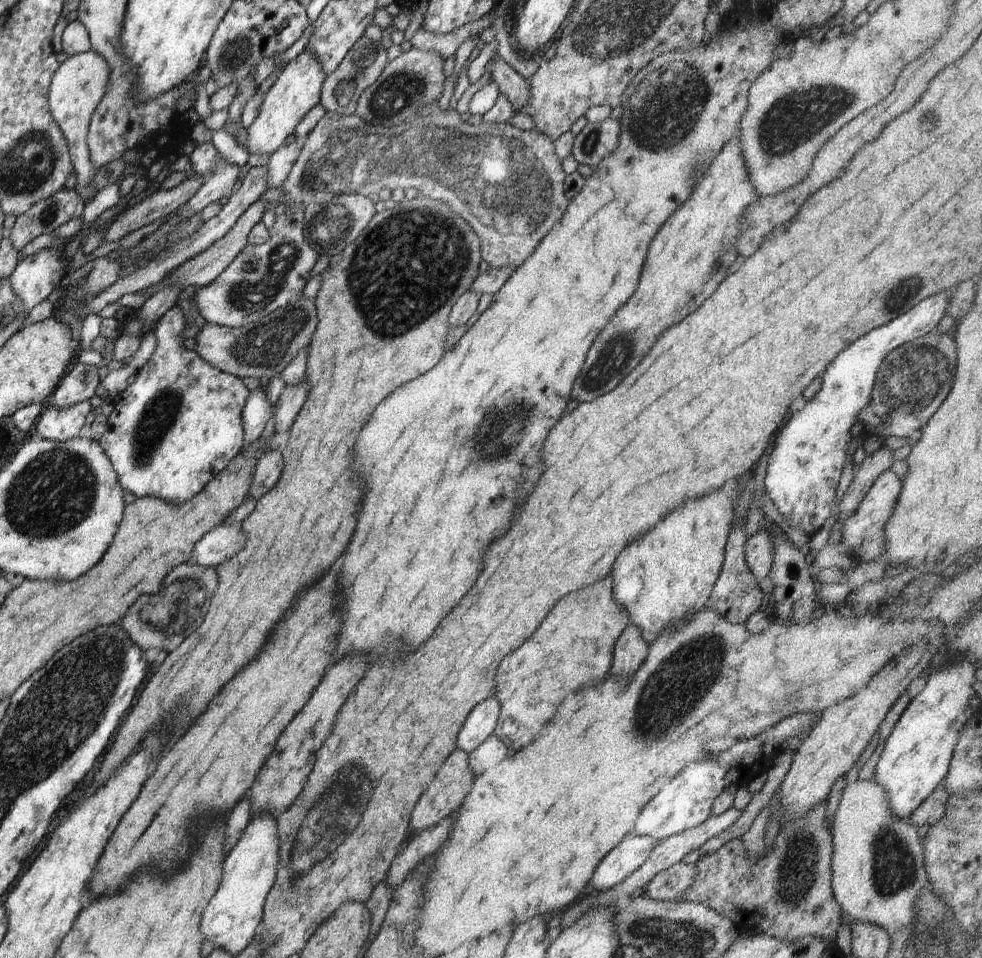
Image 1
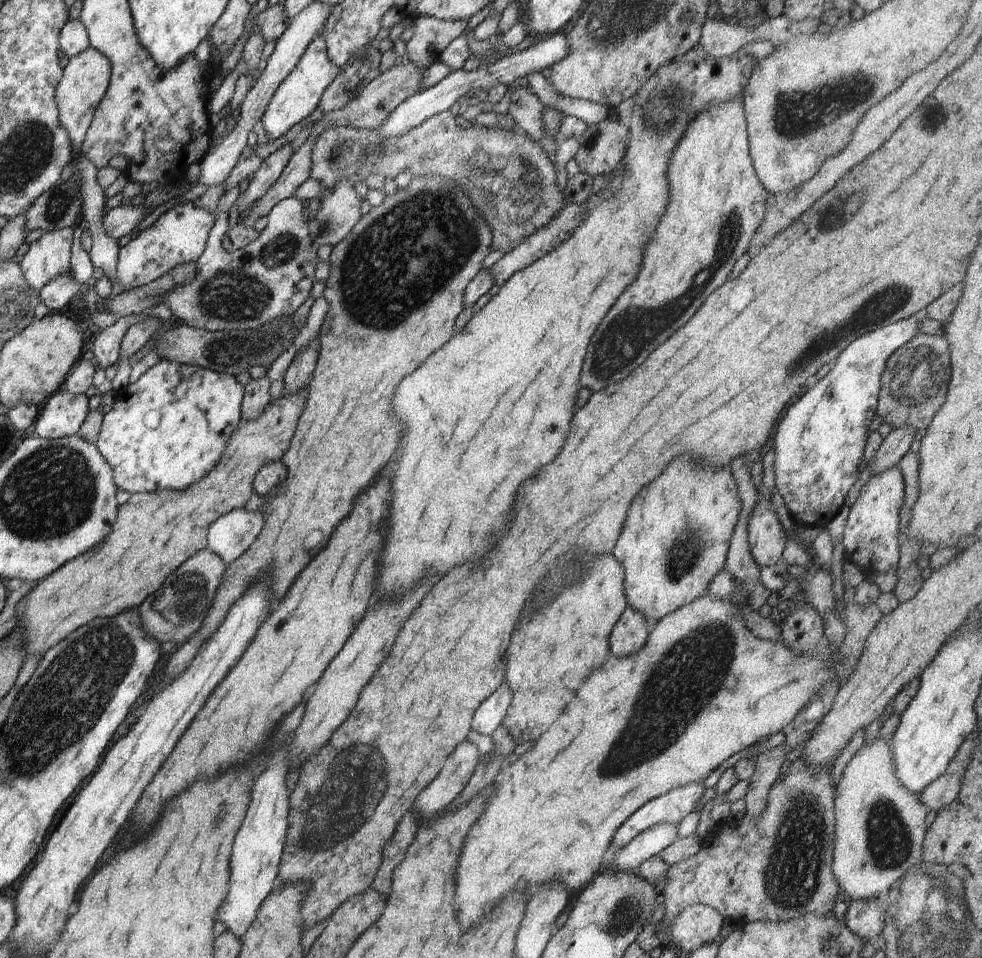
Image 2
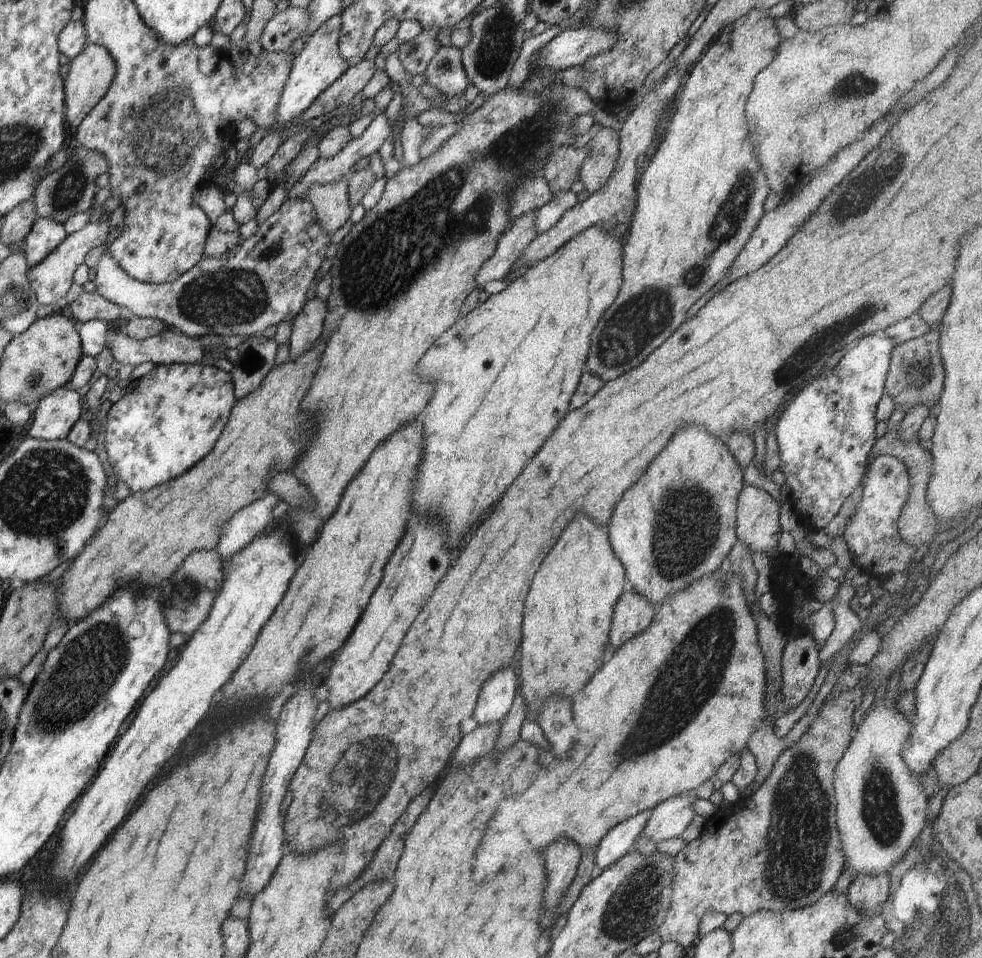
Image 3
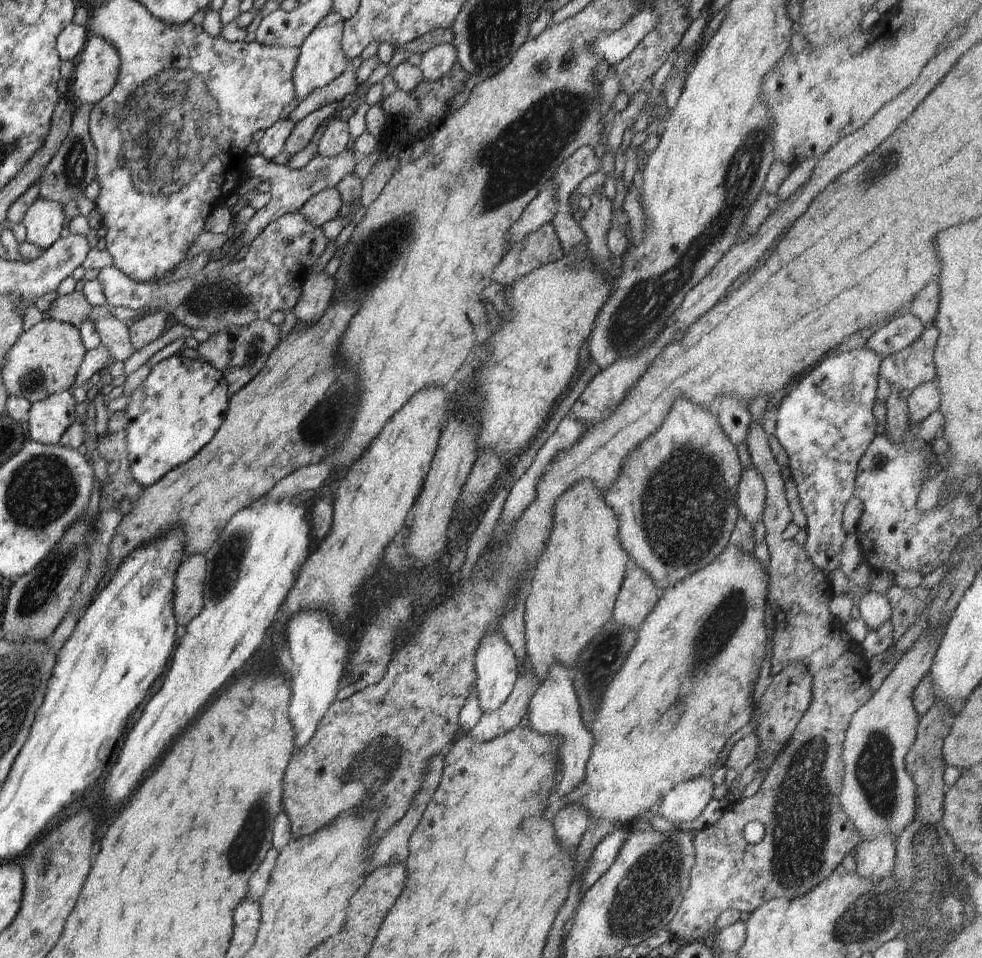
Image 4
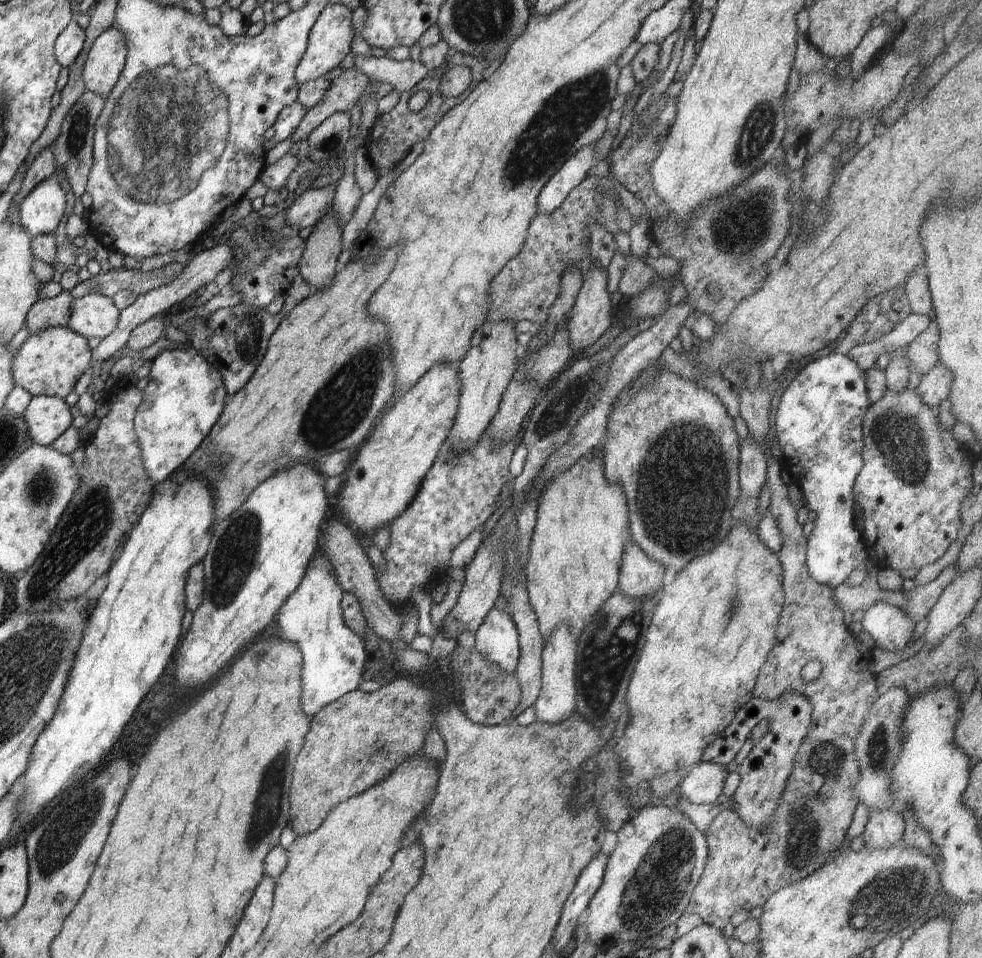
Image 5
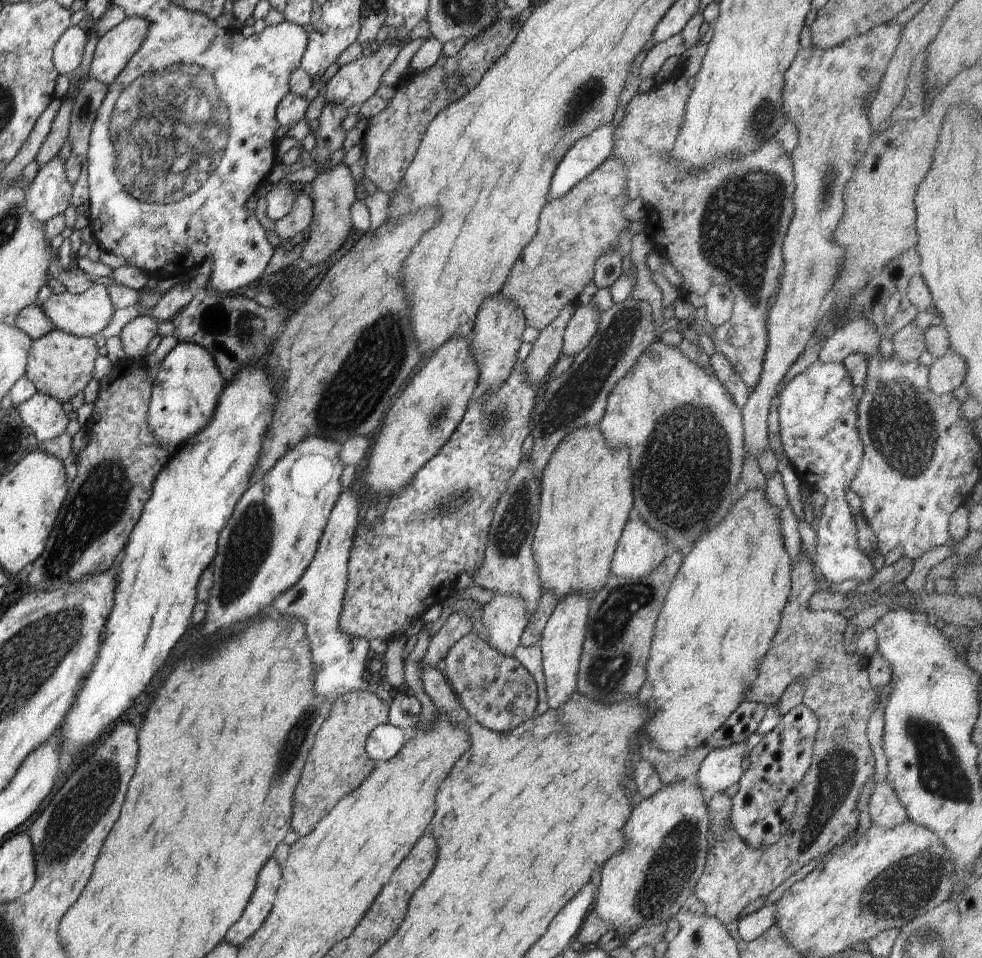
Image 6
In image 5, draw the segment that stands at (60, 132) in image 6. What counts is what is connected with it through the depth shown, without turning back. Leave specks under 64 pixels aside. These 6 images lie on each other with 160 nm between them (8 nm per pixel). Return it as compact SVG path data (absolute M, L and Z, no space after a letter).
M48 146L34 158L32 166L26 171L20 190L14 195L14 203L20 208L20 204L26 200L26 196L29 196L30 192L42 183L42 180L55 177L56 170L53 146Z

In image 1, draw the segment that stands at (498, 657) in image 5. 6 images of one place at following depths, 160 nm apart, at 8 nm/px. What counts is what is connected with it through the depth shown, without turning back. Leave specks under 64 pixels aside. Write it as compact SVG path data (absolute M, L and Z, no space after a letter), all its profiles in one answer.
M488 698L482 704L478 704L466 724L462 726L462 732L458 736L458 748L466 750L470 755L480 744L483 744L493 735L498 723L500 704L496 698Z

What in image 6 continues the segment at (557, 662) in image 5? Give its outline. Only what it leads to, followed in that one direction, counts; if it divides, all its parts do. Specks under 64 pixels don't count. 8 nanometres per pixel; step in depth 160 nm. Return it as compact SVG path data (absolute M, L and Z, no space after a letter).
M572 593L562 597L554 607L544 627L539 642L542 657L545 689L550 709L557 709L577 690L577 672L585 639L591 600L584 593Z

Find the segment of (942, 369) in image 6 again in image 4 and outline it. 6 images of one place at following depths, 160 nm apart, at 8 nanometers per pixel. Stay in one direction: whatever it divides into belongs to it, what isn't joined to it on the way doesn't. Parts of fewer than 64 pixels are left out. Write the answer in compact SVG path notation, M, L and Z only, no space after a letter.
M936 380L918 385L906 399L910 422L922 422L928 415L939 410L941 394Z

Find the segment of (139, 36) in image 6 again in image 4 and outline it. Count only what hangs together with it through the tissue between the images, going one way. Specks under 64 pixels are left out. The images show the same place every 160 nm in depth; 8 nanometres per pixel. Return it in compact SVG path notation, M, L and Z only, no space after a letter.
M89 36L78 56L68 94L76 105L94 106L116 85L121 58L117 48L102 36Z

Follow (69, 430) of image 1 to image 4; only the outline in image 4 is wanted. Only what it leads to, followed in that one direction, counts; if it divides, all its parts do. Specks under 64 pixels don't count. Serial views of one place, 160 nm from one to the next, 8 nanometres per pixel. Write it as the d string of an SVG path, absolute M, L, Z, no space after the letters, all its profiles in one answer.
M72 390L54 393L41 401L31 403L29 410L28 434L30 440L58 445L64 432L78 419L76 401Z

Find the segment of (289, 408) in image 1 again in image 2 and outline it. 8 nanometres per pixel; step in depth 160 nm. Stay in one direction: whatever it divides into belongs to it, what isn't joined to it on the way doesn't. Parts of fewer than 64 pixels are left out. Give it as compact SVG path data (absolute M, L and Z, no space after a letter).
M318 334L306 346L303 346L301 351L298 351L294 355L290 366L288 366L286 372L283 374L285 382L283 385L284 392L296 392L296 390L300 390L308 382L312 370L316 368L319 340L320 337Z

